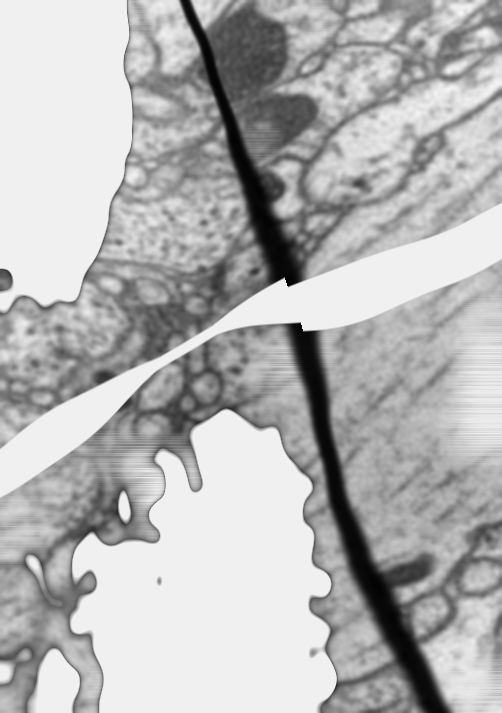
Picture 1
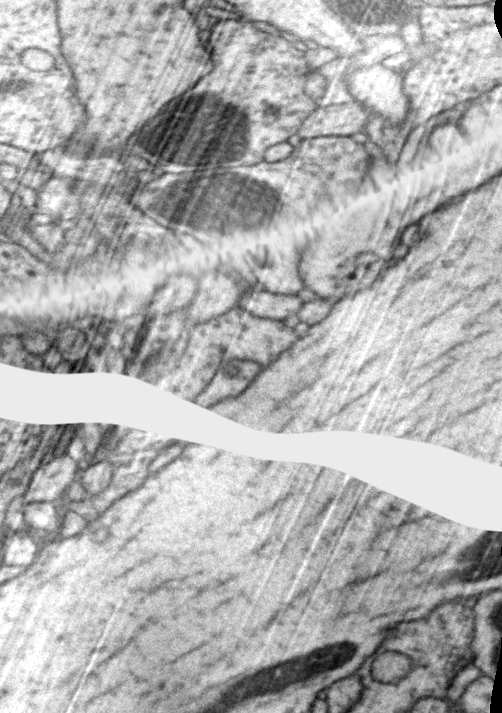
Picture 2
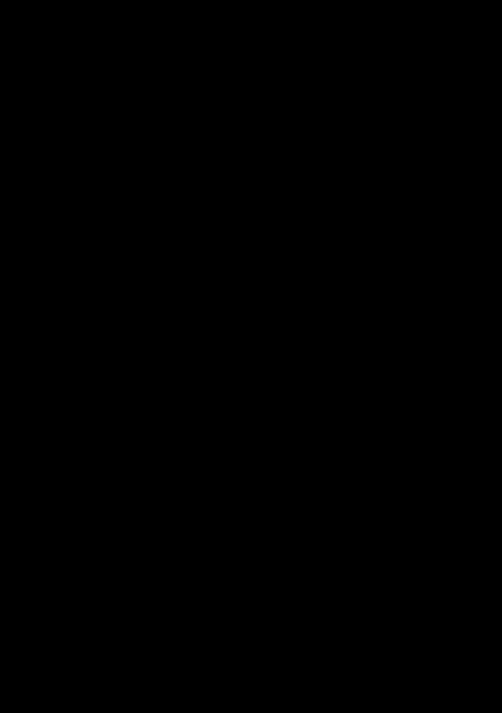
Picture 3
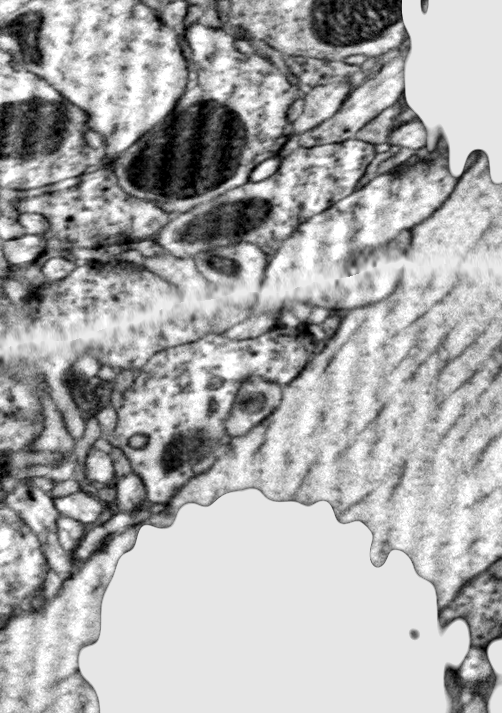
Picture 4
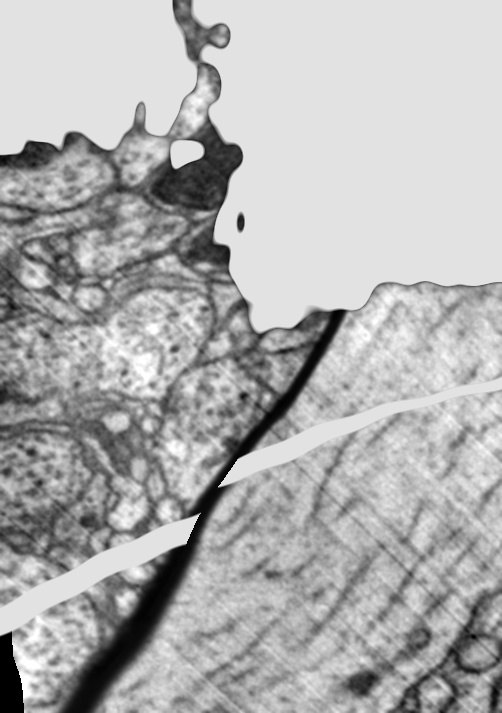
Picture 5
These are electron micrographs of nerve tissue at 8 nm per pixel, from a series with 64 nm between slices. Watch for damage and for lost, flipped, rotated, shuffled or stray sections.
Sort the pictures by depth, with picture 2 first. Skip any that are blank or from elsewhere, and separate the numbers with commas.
2, 1, 5, 4

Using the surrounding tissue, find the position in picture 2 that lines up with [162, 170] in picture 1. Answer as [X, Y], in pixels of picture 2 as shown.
[82, 227]

